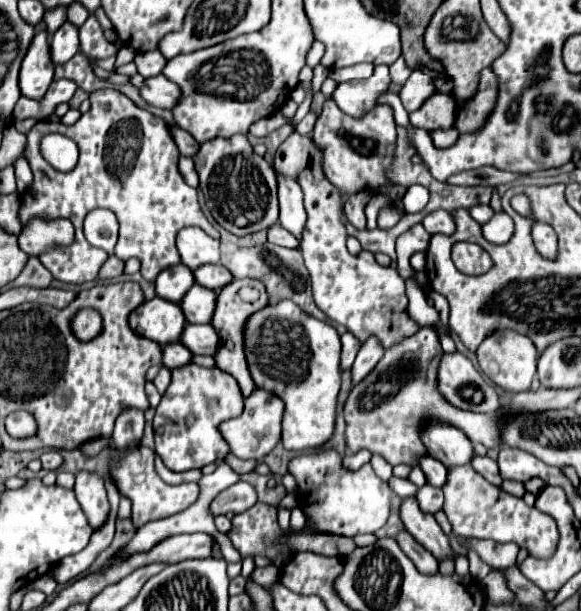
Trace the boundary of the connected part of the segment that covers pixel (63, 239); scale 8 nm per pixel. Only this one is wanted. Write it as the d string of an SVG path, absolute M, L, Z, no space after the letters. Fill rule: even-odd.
M33 217L19 233L19 247L27 255L45 253L49 247L67 247L75 237L75 227L69 219Z

